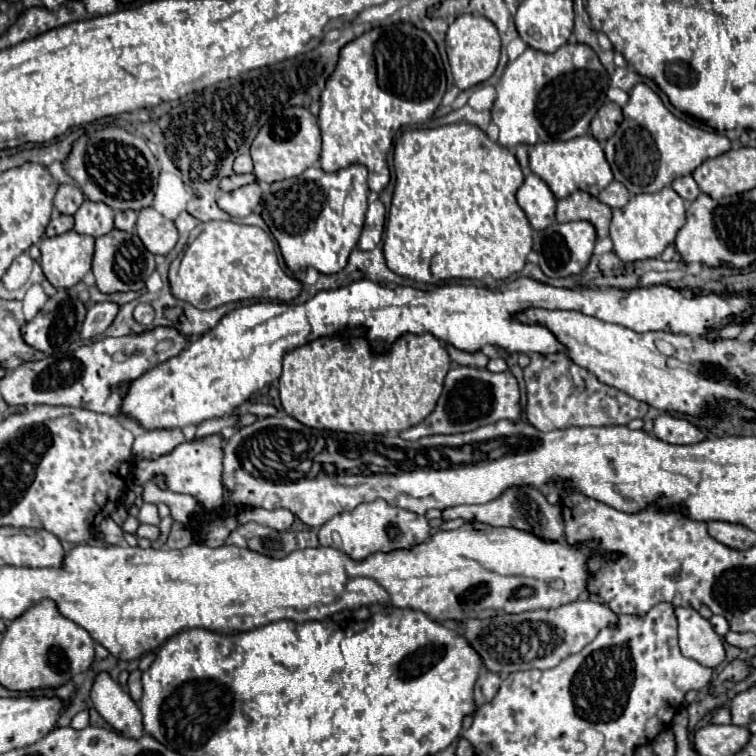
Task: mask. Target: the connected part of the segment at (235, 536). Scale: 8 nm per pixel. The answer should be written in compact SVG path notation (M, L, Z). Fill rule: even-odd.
M248 522L244 526L238 526L226 540L226 544L234 544L240 548L250 548L256 550L260 554L272 556L272 558L284 558L290 552L298 550L300 546L318 546L318 538L316 534L310 532L302 532L302 538L298 536L298 532L288 530L284 532L276 532L268 526L256 524L256 522Z

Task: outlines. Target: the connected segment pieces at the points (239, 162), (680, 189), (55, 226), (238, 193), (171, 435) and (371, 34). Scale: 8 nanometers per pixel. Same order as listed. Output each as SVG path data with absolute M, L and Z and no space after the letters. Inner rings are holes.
M242 154L234 160L234 172L236 174L250 174L252 172L252 158L250 154Z
M682 176L682 178L676 178L674 182L672 182L672 188L684 198L684 200L696 200L698 198L698 194L700 194L700 188L696 186L696 182L694 182L694 178L692 176Z
M58 214L50 220L50 224L46 228L46 236L58 236L58 234L64 234L72 228L74 228L74 218L66 216L66 214Z
M252 182L252 184L240 186L232 192L224 192L216 198L216 204L230 216L244 218L244 216L252 214L254 208L260 204L260 184Z
M124 420L124 427L131 431L134 436L132 456L138 458L158 458L162 454L168 454L184 442L184 436L180 430L144 430L135 422Z
M414 24L378 26L340 48L340 62L320 96L318 124L322 130L320 166L336 172L354 162L368 168L372 192L382 192L390 180L386 154L396 132L432 118L446 92L444 64L432 36Z

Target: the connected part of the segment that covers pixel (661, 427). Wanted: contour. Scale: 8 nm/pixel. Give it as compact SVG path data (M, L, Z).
M660 414L654 420L654 436L658 436L668 444L696 444L708 438L708 430L694 426L684 418L672 414Z

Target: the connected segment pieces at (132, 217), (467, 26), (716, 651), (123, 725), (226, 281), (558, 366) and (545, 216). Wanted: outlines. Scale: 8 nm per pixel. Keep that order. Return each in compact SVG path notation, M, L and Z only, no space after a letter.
M134 210L118 212L118 214L116 214L116 220L114 220L114 226L116 226L118 230L132 232L134 226L136 226L136 218L138 218L138 212L134 212Z
M462 14L448 28L446 52L448 52L448 62L450 62L450 68L452 68L454 84L460 90L470 90L470 88L482 84L484 80L488 80L494 74L496 66L498 66L498 58L500 58L500 36L498 36L498 30L484 16Z
M674 606L674 614L678 620L680 652L686 658L692 658L708 668L716 668L718 664L722 664L726 652L722 646L722 638L712 630L710 622L702 618L696 608L690 606Z
M102 672L90 690L90 700L98 714L126 738L140 738L144 734L142 714L128 692L120 688L110 674Z
M212 220L186 248L176 280L170 284L170 288L174 298L190 302L200 310L212 310L228 302L250 298L290 302L300 294L302 282L288 276L280 268L274 242L262 228Z
M564 352L532 354L530 364L524 368L524 382L526 382L526 418L532 426L536 426L542 432L564 430L564 428L572 428L572 426L626 426L630 420L644 418L648 412L648 404L644 404L608 384L602 384L586 368L574 364Z
M536 174L526 176L516 198L534 230L544 230L554 222L556 196L540 176Z

